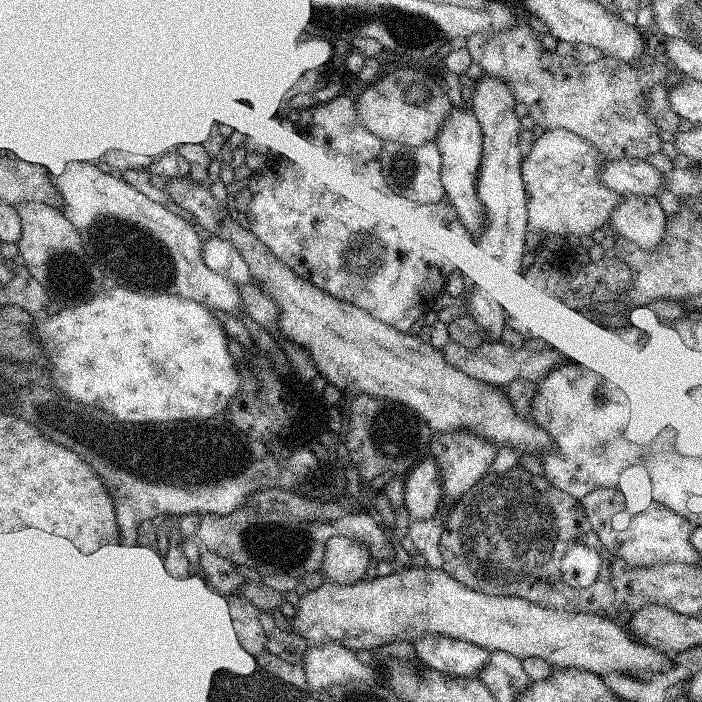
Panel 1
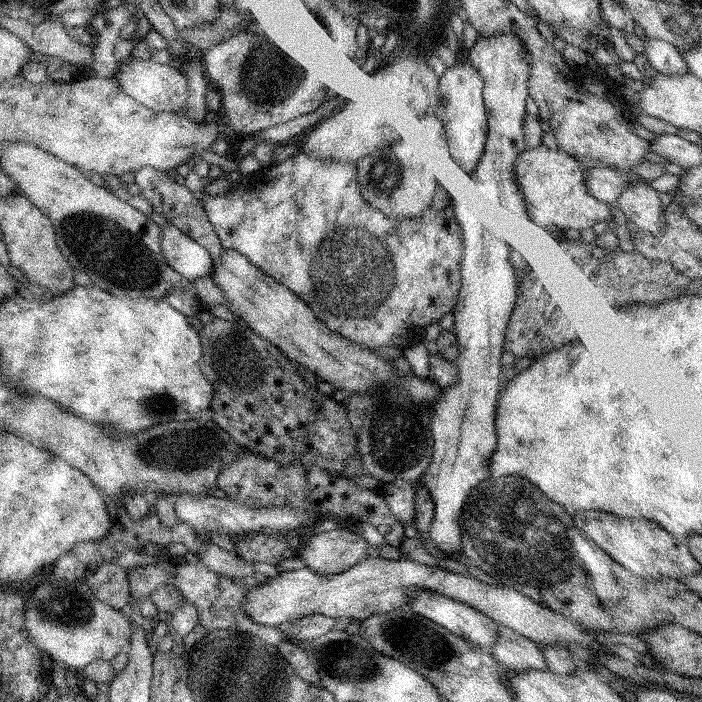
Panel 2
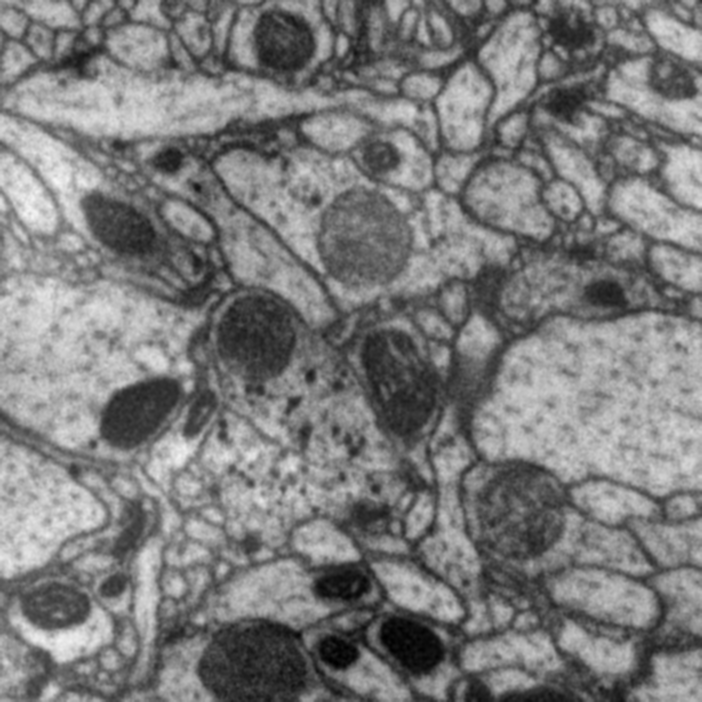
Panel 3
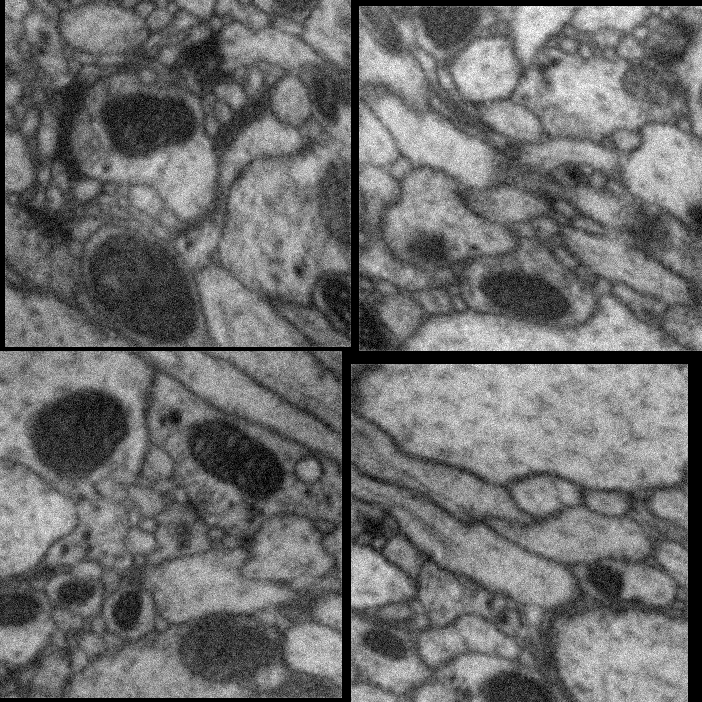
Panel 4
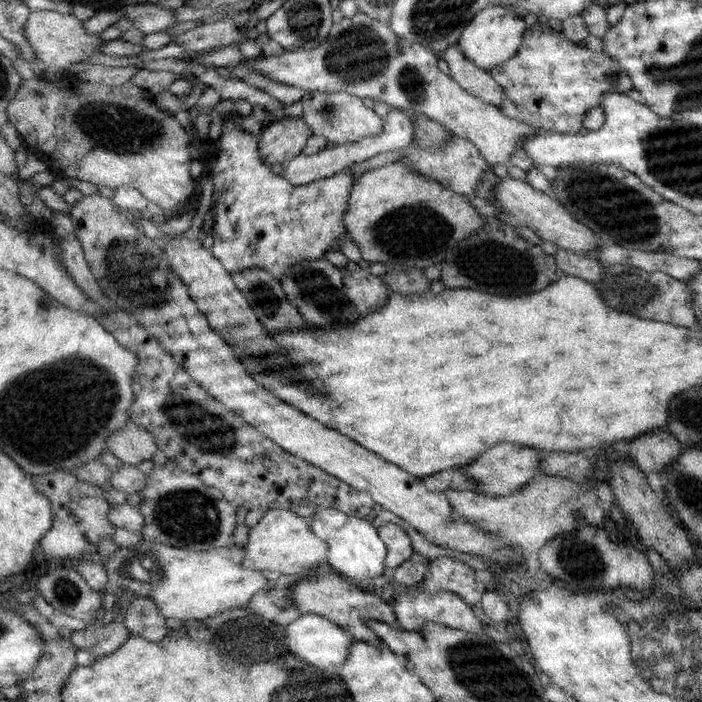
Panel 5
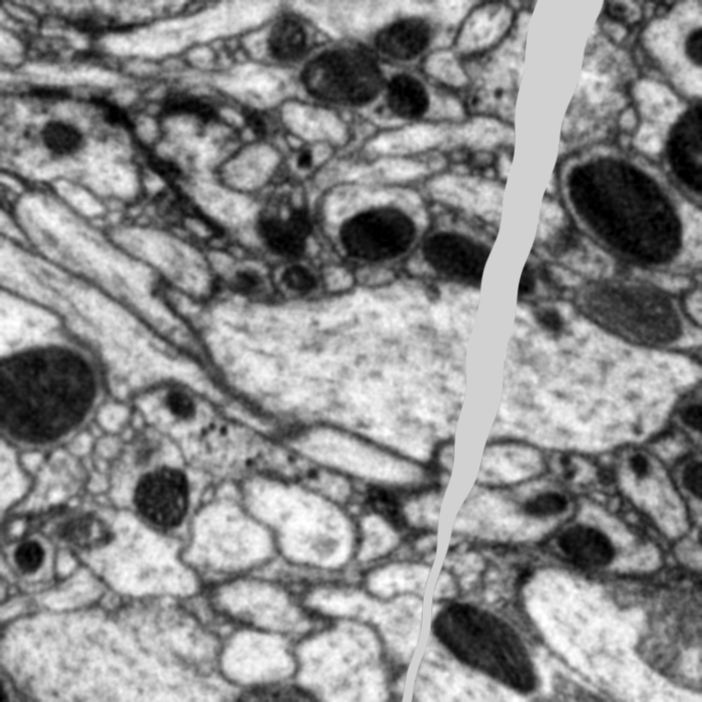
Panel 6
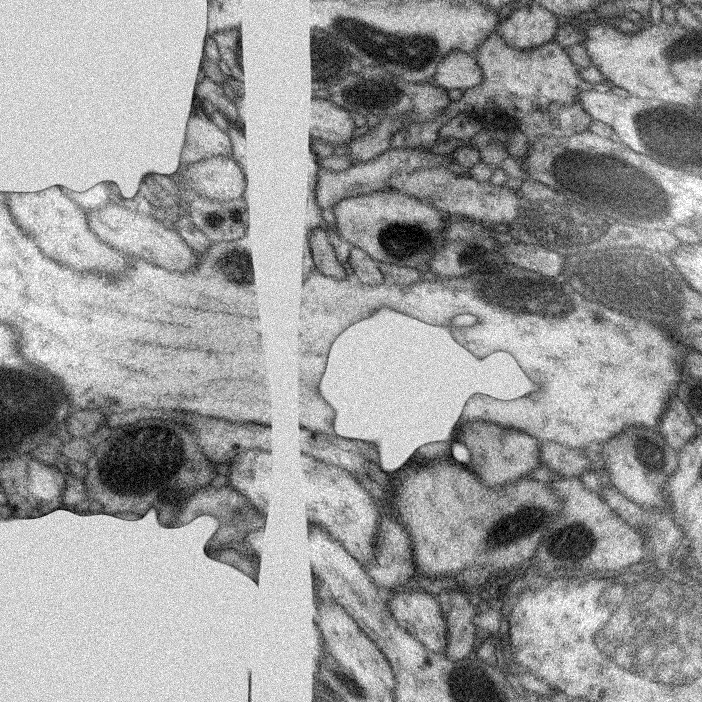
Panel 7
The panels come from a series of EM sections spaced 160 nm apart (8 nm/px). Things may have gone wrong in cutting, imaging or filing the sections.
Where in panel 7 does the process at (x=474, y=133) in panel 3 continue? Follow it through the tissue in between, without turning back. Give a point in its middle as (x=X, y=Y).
(x=529, y=27)

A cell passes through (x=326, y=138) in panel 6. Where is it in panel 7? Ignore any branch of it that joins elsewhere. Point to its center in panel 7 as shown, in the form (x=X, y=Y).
(x=324, y=120)

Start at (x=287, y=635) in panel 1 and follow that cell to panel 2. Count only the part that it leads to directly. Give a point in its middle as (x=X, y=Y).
(x=307, y=628)

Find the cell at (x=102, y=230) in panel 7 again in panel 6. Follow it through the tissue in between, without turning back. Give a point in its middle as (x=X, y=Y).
(x=182, y=264)

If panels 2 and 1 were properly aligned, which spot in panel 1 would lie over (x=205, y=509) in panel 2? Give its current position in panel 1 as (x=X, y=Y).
(x=207, y=515)

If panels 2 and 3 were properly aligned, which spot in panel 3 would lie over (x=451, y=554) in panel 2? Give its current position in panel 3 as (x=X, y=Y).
(x=452, y=546)

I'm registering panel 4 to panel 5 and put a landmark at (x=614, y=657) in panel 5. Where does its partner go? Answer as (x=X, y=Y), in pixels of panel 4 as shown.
(x=614, y=649)

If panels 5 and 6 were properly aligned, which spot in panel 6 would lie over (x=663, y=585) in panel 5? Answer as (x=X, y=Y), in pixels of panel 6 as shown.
(x=694, y=583)

